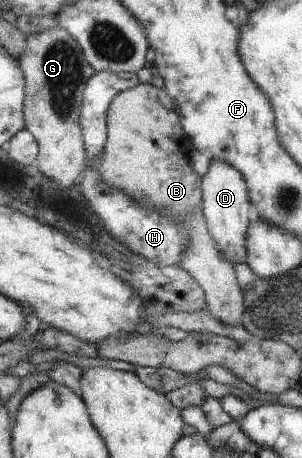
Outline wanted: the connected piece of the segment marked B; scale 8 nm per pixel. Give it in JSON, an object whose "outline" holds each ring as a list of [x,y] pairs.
{"outline":[[[138,83],[119,92],[109,102],[106,110],[106,141],[94,160],[86,160],[86,168],[92,168],[110,188],[124,192],[140,206],[154,210],[184,230],[184,250],[178,267],[194,278],[200,286],[212,318],[224,326],[240,322],[244,310],[241,289],[236,283],[232,264],[226,262],[204,224],[200,210],[201,177],[190,170],[186,149],[190,147],[184,137],[174,103],[163,88],[150,83]]]}

